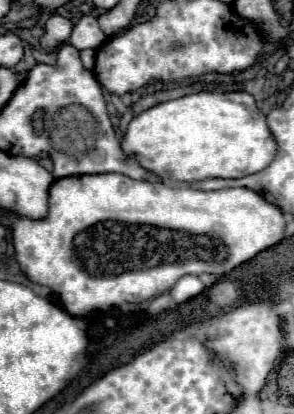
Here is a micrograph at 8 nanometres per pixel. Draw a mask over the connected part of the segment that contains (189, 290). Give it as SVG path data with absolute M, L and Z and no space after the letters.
M182 276L182 278L170 288L168 294L172 296L174 302L182 304L182 302L198 296L202 290L204 290L204 284L200 282L198 276Z

